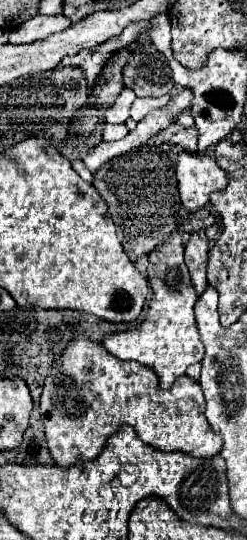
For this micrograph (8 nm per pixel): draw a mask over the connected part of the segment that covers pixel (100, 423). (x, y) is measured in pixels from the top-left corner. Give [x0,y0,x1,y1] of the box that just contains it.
[40,337,222,467]

